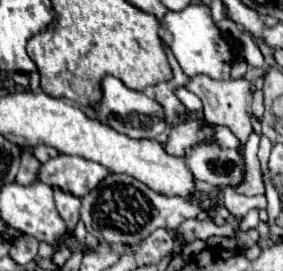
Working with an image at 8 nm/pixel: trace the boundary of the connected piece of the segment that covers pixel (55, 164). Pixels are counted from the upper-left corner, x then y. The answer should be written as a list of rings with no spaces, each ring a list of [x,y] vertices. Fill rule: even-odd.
[[[59,154],[57,158],[51,158],[39,170],[41,182],[47,182],[49,186],[59,186],[61,190],[67,190],[69,194],[75,194],[79,198],[87,196],[105,176],[109,176],[109,170],[103,164],[69,154]]]

